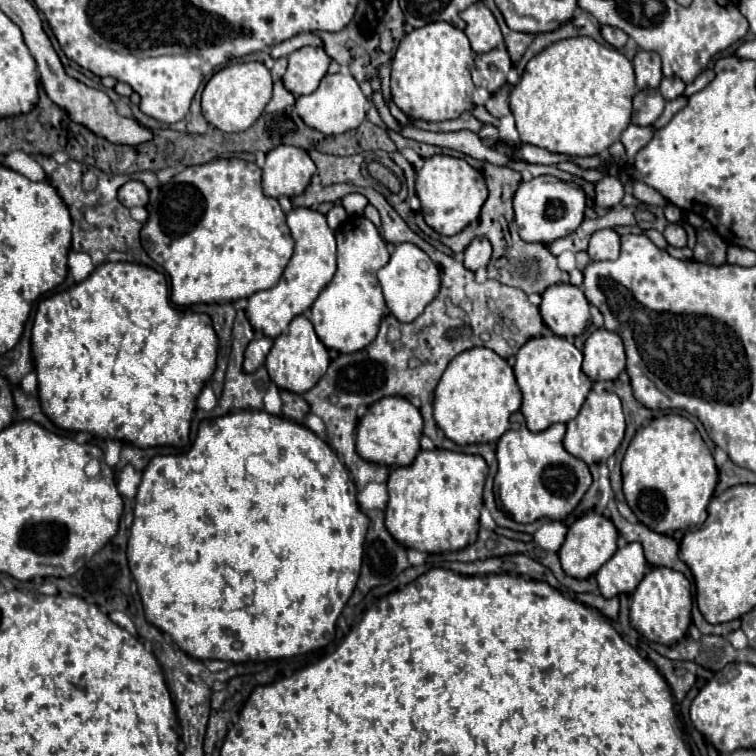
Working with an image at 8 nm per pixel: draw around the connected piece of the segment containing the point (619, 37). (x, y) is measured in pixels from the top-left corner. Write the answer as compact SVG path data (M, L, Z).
M603 25L603 27L601 27L601 33L603 33L603 39L605 39L609 45L617 47L617 49L621 49L621 47L627 43L627 35L625 35L621 29L617 29L617 27Z

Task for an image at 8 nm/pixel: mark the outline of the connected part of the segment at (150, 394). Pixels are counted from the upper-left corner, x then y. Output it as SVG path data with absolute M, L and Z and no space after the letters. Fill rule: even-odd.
M103 263L95 267L95 271L75 287L55 293L47 299L43 299L37 305L35 321L33 321L33 335L31 335L31 351L35 357L35 373L39 381L39 403L43 413L61 429L67 431L87 431L91 435L103 437L103 439L115 439L123 443L131 443L139 449L149 447L175 447L181 449L189 443L189 425L191 415L195 411L195 401L205 387L207 379L215 371L215 357L217 357L217 335L213 331L211 319L205 313L193 313L193 311L181 311L173 309L167 293L167 279L163 273L137 265L137 263Z

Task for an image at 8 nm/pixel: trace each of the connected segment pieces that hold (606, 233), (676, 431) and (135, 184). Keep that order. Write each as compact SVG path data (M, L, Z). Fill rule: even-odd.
M613 229L597 231L589 241L587 253L593 261L617 259L619 257L619 235Z
M671 413L641 427L623 455L621 471L625 501L651 531L669 535L677 529L705 523L707 503L717 485L717 467L709 447L689 419Z
M127 181L117 191L117 197L129 209L131 207L145 207L147 199L149 199L149 191L147 191L147 187L141 181Z

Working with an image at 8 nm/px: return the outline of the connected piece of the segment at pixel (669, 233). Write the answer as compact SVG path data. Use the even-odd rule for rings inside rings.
M679 223L667 225L667 229L663 231L663 235L665 235L667 243L673 245L673 247L685 247L687 245L687 231Z

